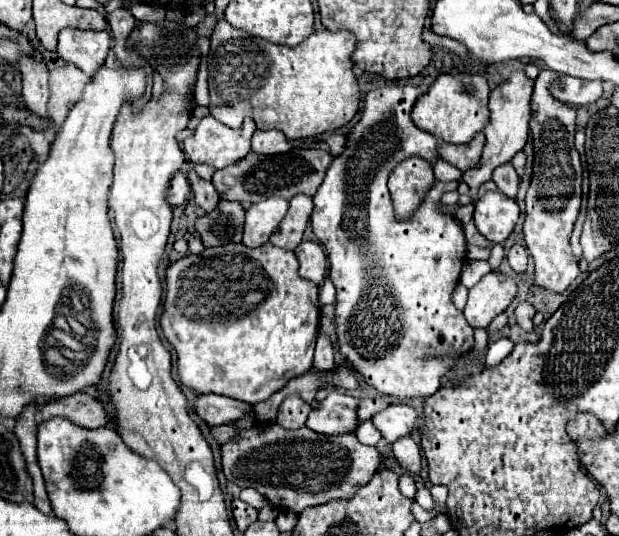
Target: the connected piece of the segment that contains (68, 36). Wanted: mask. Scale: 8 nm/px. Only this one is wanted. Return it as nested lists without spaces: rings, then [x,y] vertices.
[[[62,29],[58,37],[58,55],[90,77],[104,65],[108,51],[110,35],[106,31]]]

